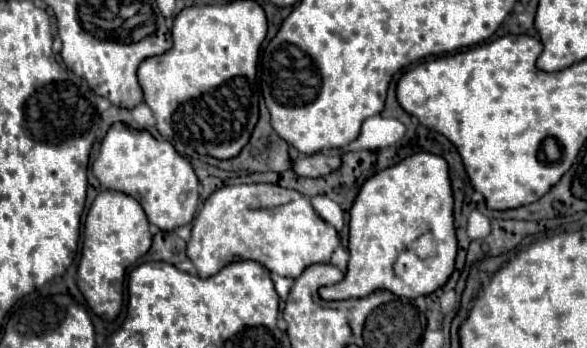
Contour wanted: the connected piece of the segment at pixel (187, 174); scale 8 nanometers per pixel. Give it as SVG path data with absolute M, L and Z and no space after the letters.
M113 124L101 142L101 154L93 162L93 174L103 190L117 190L135 198L151 224L173 232L193 220L199 206L199 180L193 166L165 140L155 140L145 130Z

